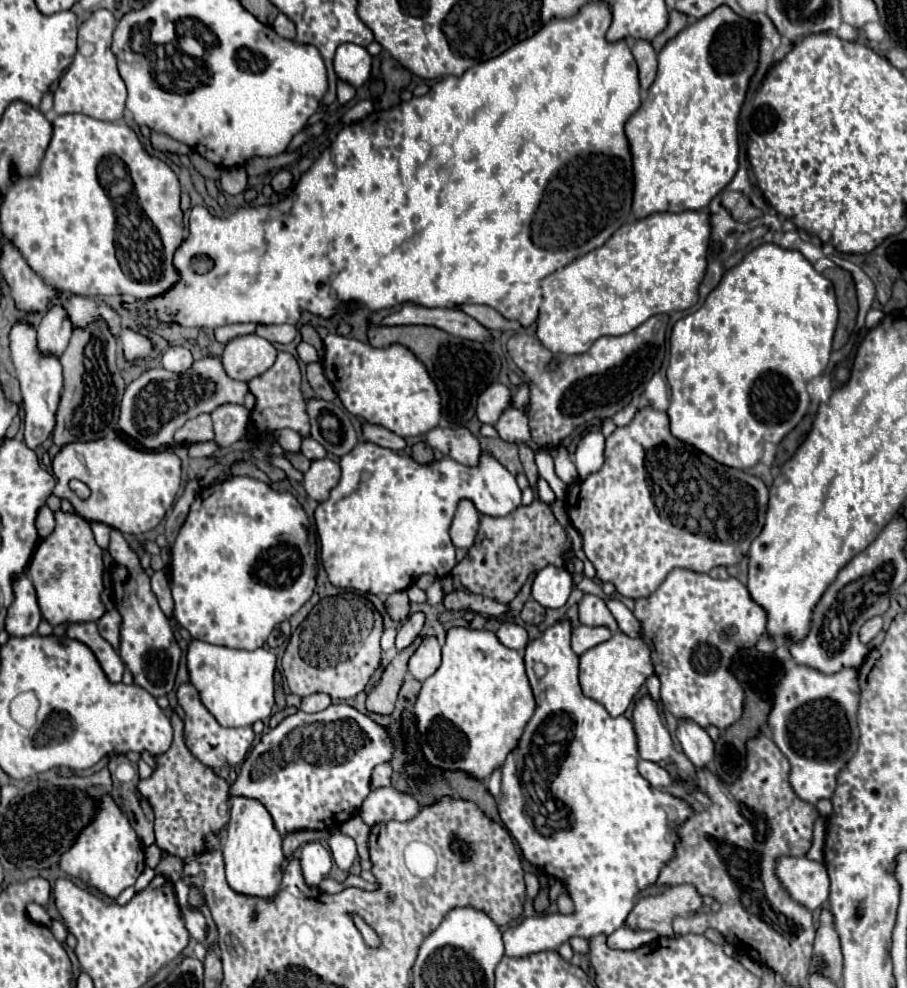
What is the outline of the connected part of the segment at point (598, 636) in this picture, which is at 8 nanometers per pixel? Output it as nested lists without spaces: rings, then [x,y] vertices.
[[[578,625],[572,631],[572,649],[576,655],[586,653],[588,649],[604,643],[606,639],[610,639],[612,633],[606,627],[588,627],[588,625]]]

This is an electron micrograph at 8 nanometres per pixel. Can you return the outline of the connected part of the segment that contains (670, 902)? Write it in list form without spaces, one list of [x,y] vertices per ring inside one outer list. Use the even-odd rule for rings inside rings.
[[[674,885],[664,893],[640,897],[626,925],[632,929],[654,929],[658,935],[672,937],[672,919],[676,915],[700,911],[702,907],[704,899],[694,885]]]

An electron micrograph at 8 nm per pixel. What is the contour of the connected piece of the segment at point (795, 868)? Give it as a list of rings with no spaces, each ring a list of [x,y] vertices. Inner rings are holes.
[[[782,857],[776,865],[776,875],[792,899],[810,911],[824,907],[828,901],[830,877],[824,863],[808,857]]]

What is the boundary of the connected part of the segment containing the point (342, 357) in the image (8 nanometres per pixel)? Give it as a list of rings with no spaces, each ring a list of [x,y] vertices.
[[[329,333],[324,339],[324,375],[334,385],[342,405],[370,425],[380,425],[400,437],[416,437],[440,421],[440,395],[426,367],[402,345],[376,349],[356,339]]]

